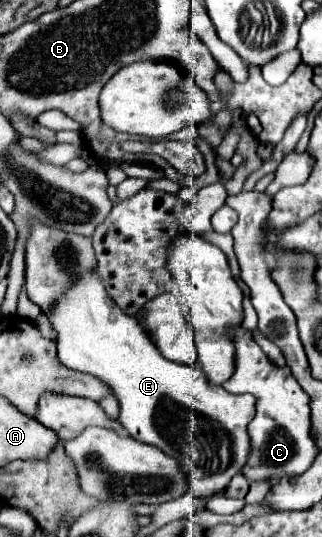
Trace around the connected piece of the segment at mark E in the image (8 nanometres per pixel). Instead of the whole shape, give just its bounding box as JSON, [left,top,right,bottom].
[48,272,256,498]

